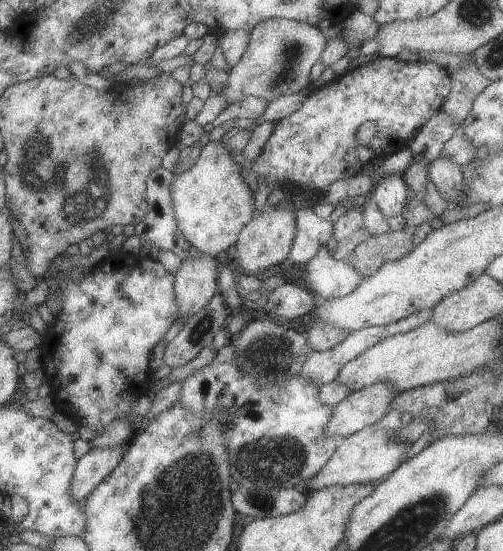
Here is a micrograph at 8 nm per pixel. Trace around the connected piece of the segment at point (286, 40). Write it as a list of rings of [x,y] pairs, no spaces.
[[[274,18],[254,26],[242,59],[227,72],[228,80],[220,95],[227,106],[249,96],[272,102],[280,96],[296,94],[311,85],[312,67],[321,61],[326,38],[320,28],[293,19]]]

